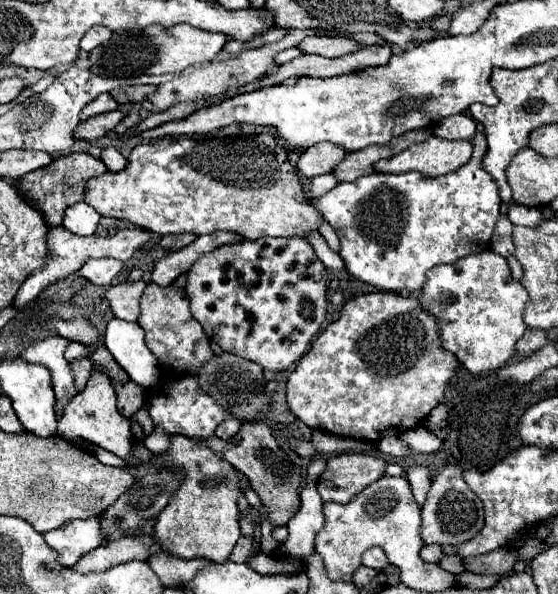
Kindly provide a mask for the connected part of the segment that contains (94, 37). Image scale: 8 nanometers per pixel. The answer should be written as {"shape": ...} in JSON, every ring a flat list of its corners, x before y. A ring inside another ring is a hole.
{"shape":[[93,27,93,29,89,29,87,33,85,33,85,37,81,39,81,49,83,51,91,51,91,49,95,49,97,45,101,45,101,43,105,43,107,39,111,39,111,29,107,29,107,27]]}

